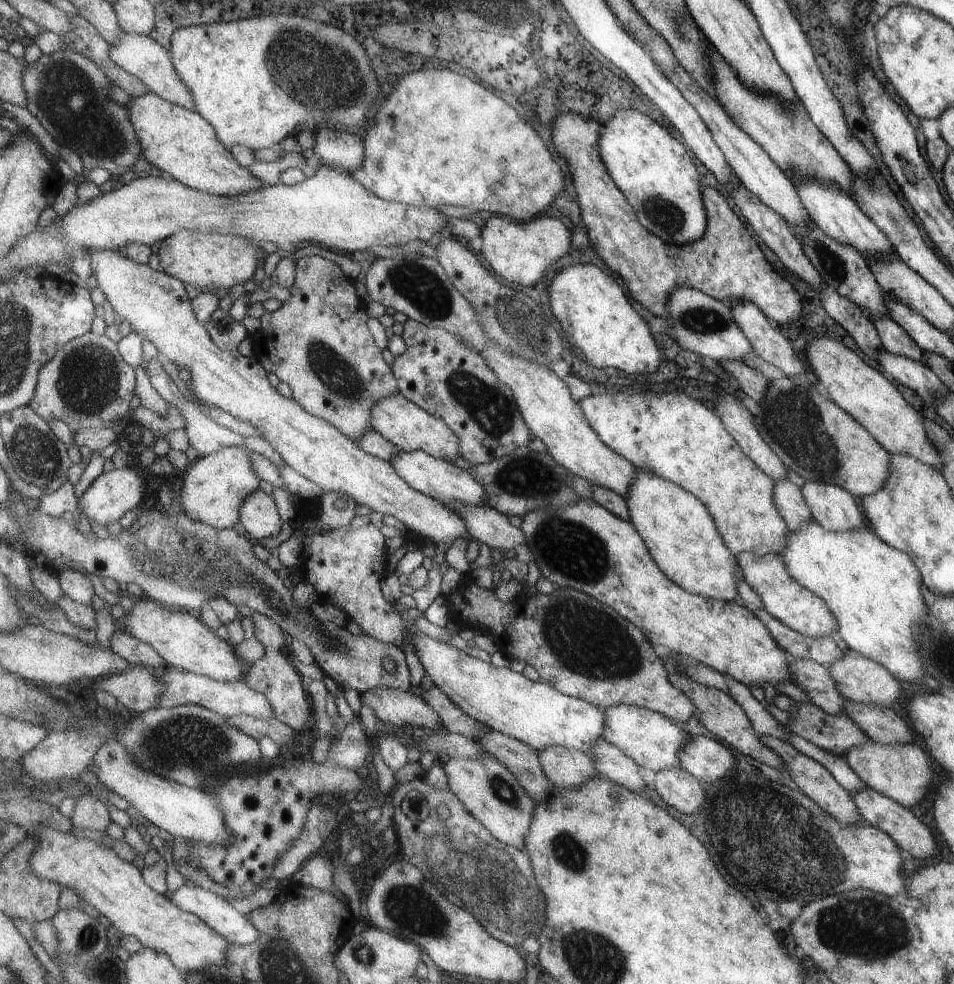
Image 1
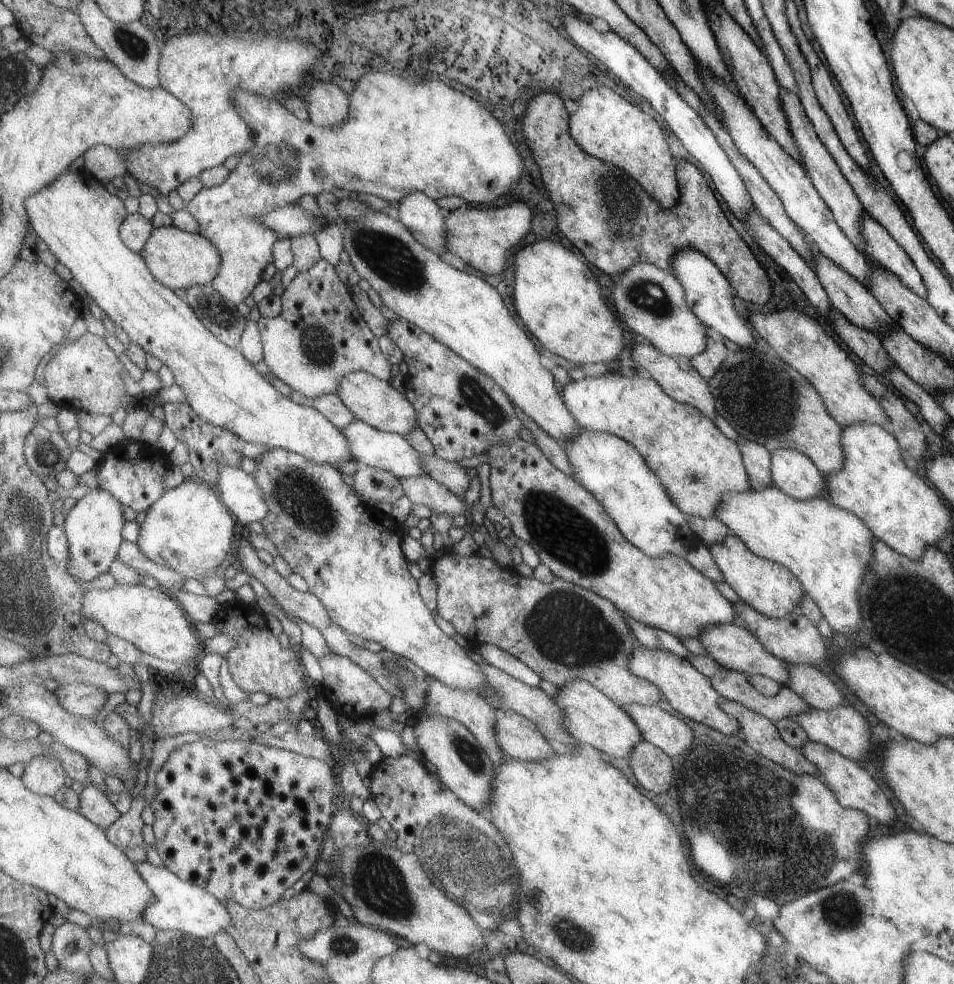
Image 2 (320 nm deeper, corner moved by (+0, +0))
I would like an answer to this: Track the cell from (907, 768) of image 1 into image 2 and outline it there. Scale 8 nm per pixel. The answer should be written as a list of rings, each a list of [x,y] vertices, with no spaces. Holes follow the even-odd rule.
[[[850,705],[831,707],[829,710],[807,709],[791,715],[788,719],[801,726],[809,741],[827,745],[851,760],[863,758],[871,748],[871,744],[869,744],[869,726],[863,720],[863,716]]]

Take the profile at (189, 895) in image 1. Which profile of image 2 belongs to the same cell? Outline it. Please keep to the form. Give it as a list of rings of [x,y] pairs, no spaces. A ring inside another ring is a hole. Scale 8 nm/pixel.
[[[151,862],[135,863],[139,874],[147,881],[151,890],[156,894],[157,900],[143,911],[144,921],[156,926],[158,930],[175,929],[195,935],[199,938],[214,937],[218,932],[226,931],[233,925],[233,919],[225,903],[214,894],[201,888],[198,884],[183,880],[165,865],[155,866]]]

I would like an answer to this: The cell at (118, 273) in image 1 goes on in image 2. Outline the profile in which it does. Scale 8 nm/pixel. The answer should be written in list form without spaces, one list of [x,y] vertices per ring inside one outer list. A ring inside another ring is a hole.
[[[87,170],[64,171],[41,191],[26,200],[32,228],[47,244],[50,252],[65,267],[96,304],[122,328],[132,341],[139,344],[147,353],[162,360],[173,370],[176,383],[183,388],[188,403],[203,420],[215,426],[229,429],[246,442],[259,444],[269,449],[284,448],[306,456],[317,464],[332,464],[345,469],[353,459],[350,440],[319,409],[306,404],[295,404],[291,398],[275,390],[269,384],[255,363],[247,360],[240,348],[228,347],[199,318],[194,308],[183,298],[179,298],[172,288],[161,284],[147,266],[140,253],[131,250],[122,239],[120,228],[129,216],[125,202],[105,188],[105,183]]]

